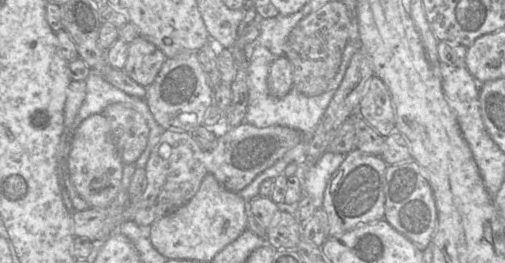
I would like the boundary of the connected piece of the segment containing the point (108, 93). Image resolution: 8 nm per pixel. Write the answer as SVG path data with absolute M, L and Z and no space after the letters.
M90 71L86 82L86 97L74 122L72 131L80 126L82 121L93 114L103 112L112 103L123 103L138 111L145 119L155 119L145 99L131 96L110 84L100 72Z

